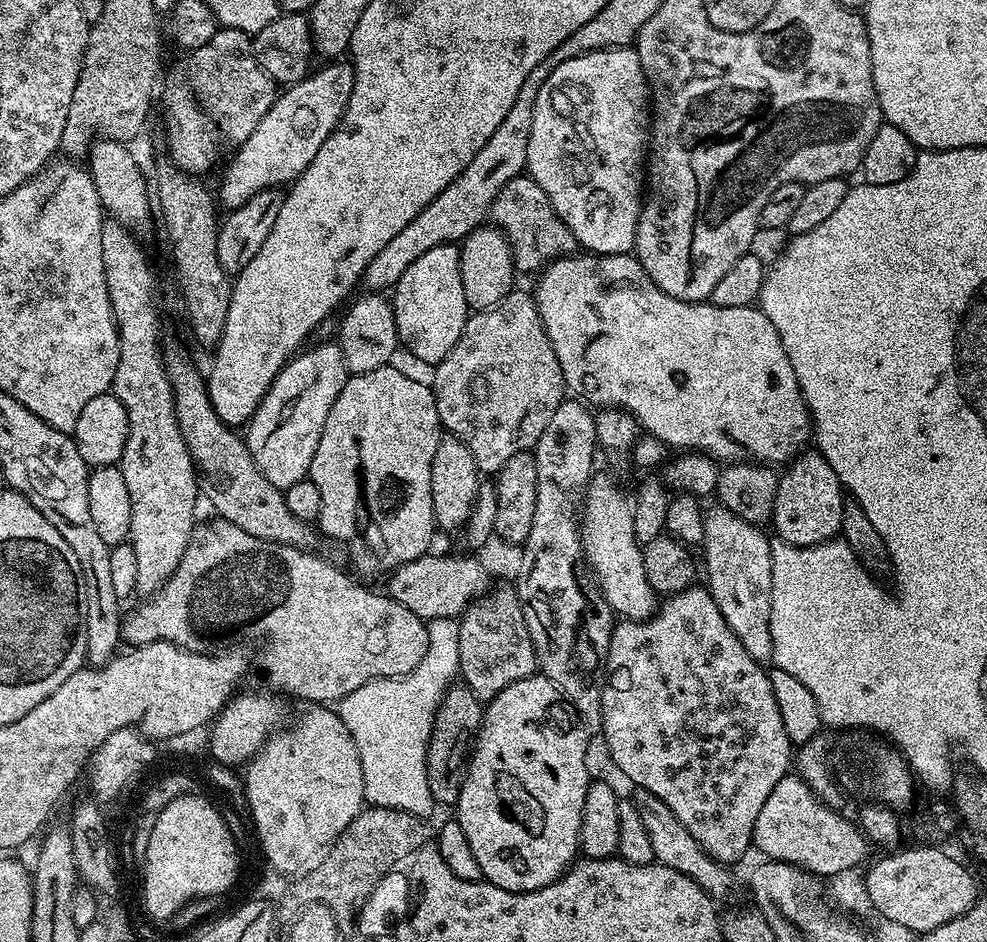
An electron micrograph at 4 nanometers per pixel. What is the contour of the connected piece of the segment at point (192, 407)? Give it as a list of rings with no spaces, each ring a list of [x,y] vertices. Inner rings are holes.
[[[176,348],[167,353],[166,367],[168,380],[172,384],[172,397],[176,407],[176,421],[188,444],[188,454],[202,477],[202,496],[212,503],[215,515],[219,519],[254,534],[266,542],[278,542],[305,550],[315,549],[318,532],[315,527],[290,514],[284,501],[284,493],[275,488],[262,474],[262,470],[252,461],[245,437],[229,425],[223,424],[212,408],[208,397],[208,386],[203,371],[199,372],[184,357],[184,352]],[[205,484],[205,488],[204,488]]]

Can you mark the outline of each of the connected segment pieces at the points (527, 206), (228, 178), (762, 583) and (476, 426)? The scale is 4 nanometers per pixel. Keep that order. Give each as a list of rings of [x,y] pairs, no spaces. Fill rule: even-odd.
[[[527,174],[510,178],[510,182],[502,186],[498,198],[492,203],[490,216],[512,247],[512,262],[517,273],[539,273],[552,261],[577,251],[578,245],[570,226],[558,218],[554,206],[550,206],[550,198],[546,198],[546,190],[542,190],[542,186]]]
[[[328,62],[325,68],[317,67],[307,80],[285,87],[276,101],[266,110],[266,118],[258,122],[254,134],[235,149],[232,161],[220,180],[218,200],[225,209],[242,206],[254,194],[264,188],[280,188],[291,185],[306,166],[314,162],[314,154],[322,150],[322,142],[342,118],[346,102],[350,102],[350,90],[354,90],[354,74],[348,62]]]
[[[715,507],[705,513],[704,521],[709,592],[747,653],[755,660],[769,661],[772,658],[771,541],[759,525],[747,523],[726,507]]]
[[[519,290],[509,292],[508,297],[493,308],[473,311],[462,330],[462,338],[454,342],[454,350],[435,365],[433,372],[436,373],[430,379],[430,387],[443,431],[458,438],[458,442],[474,454],[474,462],[481,473],[495,474],[514,454],[535,449],[538,438],[542,438],[542,430],[546,430],[550,418],[554,418],[554,410],[558,410],[566,398],[562,366],[558,366],[535,299]]]

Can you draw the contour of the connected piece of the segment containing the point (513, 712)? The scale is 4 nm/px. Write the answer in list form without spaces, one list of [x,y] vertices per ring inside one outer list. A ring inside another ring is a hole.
[[[543,674],[522,678],[487,701],[464,785],[454,805],[454,818],[470,841],[487,883],[511,892],[538,890],[560,879],[577,859],[582,806],[590,783],[587,739],[576,709]]]

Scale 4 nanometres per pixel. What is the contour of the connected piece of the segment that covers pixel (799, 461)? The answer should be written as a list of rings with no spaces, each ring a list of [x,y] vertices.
[[[804,450],[787,465],[788,472],[778,476],[778,490],[774,498],[774,510],[770,521],[776,527],[775,535],[796,547],[810,547],[826,543],[841,535],[842,514],[846,503],[844,487],[840,485],[834,466],[826,462],[819,450]]]

